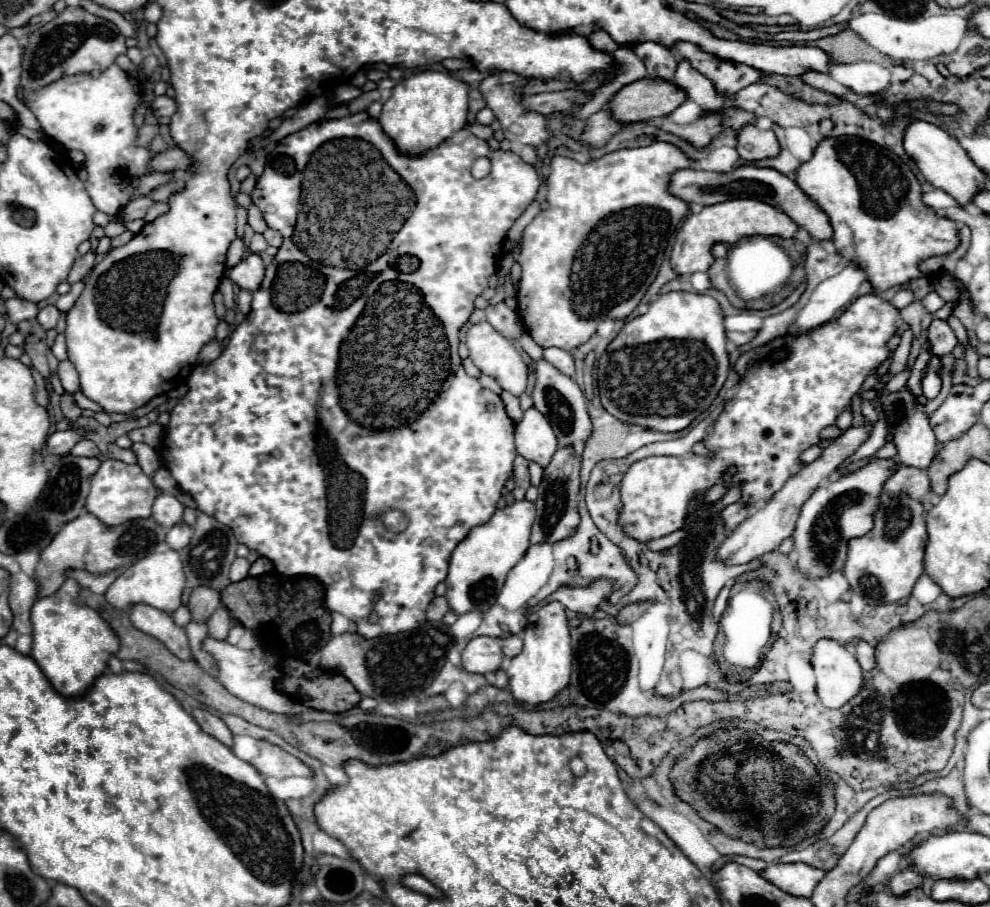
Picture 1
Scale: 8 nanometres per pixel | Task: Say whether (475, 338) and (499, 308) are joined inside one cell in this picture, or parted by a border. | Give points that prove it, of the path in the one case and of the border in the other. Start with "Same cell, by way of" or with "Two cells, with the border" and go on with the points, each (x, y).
Two cells, with the border (483, 318), (496, 331), (499, 331), (504, 337), (515, 342)

